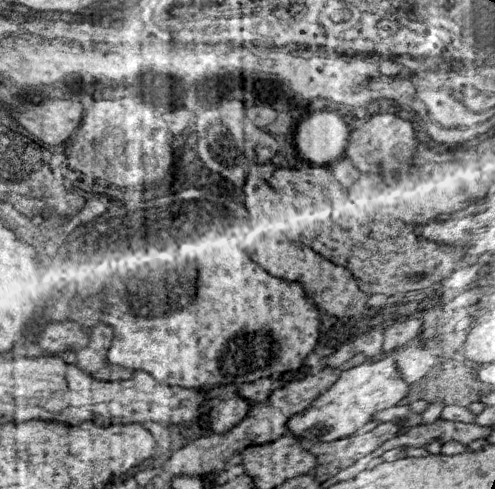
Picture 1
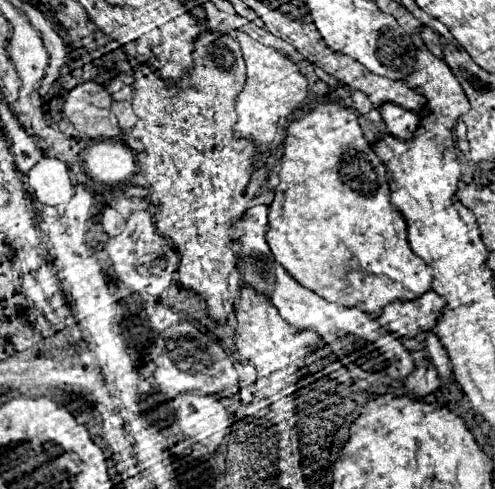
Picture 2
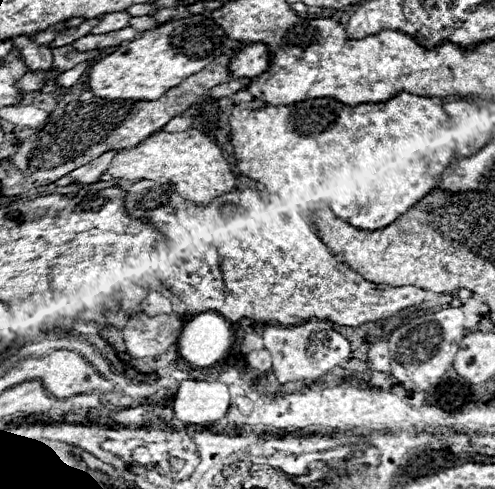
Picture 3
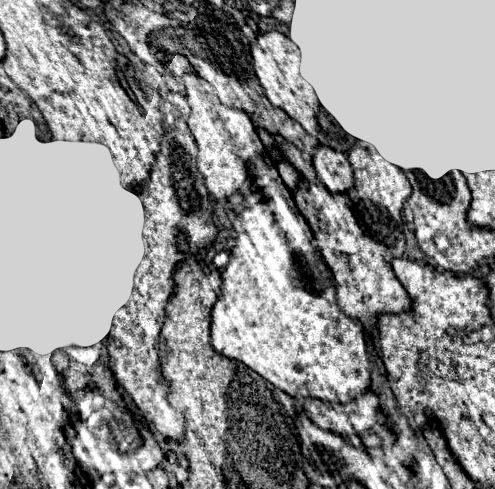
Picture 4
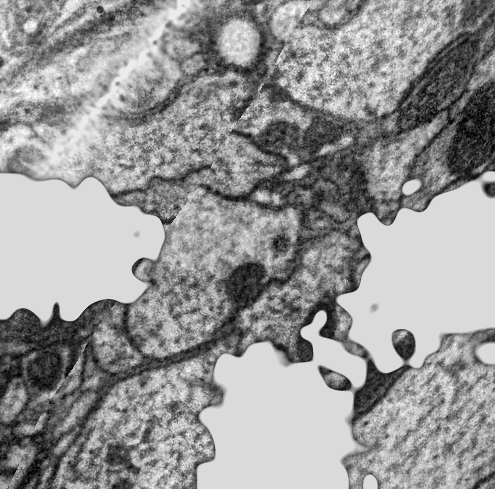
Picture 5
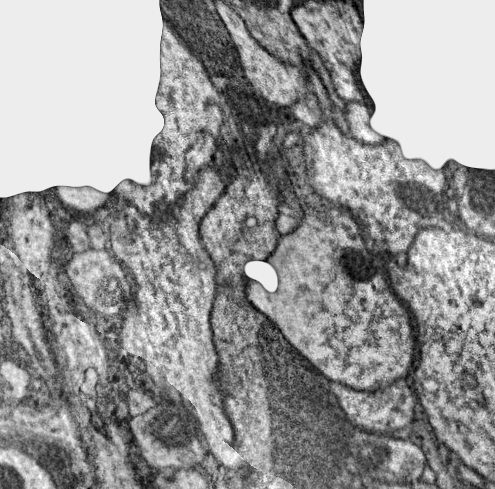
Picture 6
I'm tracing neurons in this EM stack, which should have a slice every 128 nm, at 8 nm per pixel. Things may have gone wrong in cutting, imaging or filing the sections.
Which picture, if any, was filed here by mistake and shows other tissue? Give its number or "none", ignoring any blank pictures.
none

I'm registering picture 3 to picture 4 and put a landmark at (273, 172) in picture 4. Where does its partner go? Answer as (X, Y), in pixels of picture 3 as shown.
(218, 116)

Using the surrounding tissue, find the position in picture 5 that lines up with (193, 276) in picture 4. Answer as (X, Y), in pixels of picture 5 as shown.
(233, 160)

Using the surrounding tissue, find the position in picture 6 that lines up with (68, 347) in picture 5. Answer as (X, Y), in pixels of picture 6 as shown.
(344, 417)

